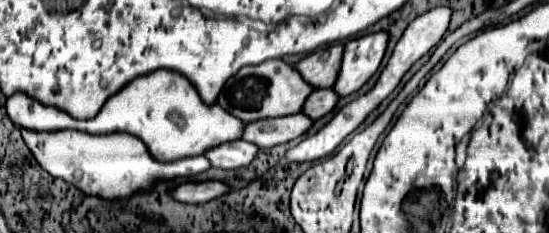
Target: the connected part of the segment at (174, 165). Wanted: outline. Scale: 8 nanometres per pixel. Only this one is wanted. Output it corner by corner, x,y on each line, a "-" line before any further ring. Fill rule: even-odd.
21,130
27,148
33,152
35,160
45,168
51,176
63,178
65,182
77,186
85,194
101,196
101,198
129,198
135,190
147,190
159,178
177,178
191,176
211,168
209,160
203,156
181,158
175,162
159,162
155,160
145,142
123,132
115,134
83,134
77,130
55,130
55,132
39,132

